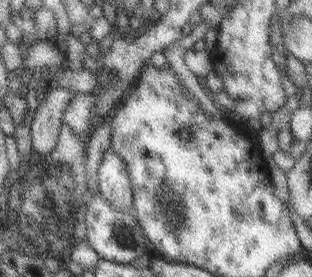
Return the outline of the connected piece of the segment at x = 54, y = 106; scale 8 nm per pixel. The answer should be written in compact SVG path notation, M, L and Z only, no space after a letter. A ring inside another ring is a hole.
M49 86L44 92L43 102L37 105L31 118L30 144L35 155L47 155L55 148L56 137L61 124L62 111L69 106L74 91Z

